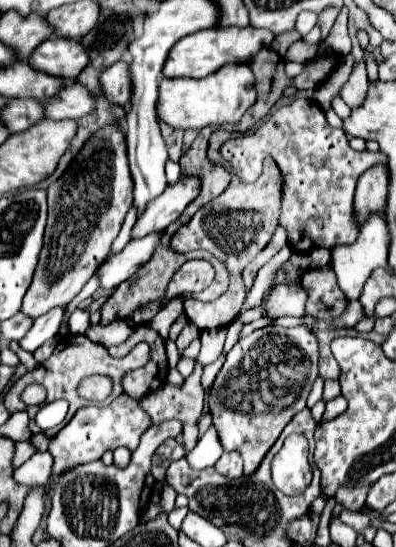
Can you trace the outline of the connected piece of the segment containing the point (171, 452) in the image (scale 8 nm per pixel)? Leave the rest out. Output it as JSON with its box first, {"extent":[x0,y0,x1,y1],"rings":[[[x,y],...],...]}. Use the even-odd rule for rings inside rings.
{"extent":[152,439,186,481],"rings":[[[176,439],[164,441],[158,447],[158,451],[156,451],[154,459],[152,459],[152,475],[154,475],[154,479],[156,481],[164,481],[164,473],[168,471],[168,465],[172,461],[176,461],[176,459],[182,459],[184,455],[186,455],[186,451]]]}

